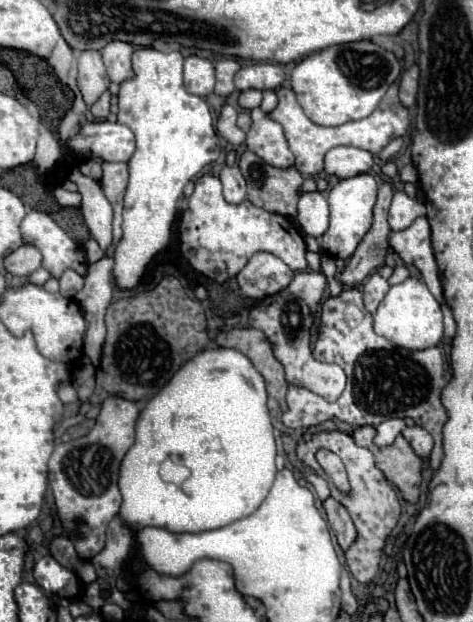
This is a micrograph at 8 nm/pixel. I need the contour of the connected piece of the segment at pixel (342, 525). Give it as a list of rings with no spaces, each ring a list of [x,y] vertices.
[[[329,497],[329,499],[323,501],[323,509],[327,513],[329,527],[335,531],[335,537],[337,537],[337,543],[341,545],[341,549],[347,551],[349,545],[355,541],[357,531],[353,527],[353,521],[351,521],[349,513],[345,509],[341,509],[341,507],[343,505],[339,501],[335,501],[333,497]]]

